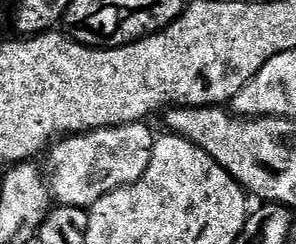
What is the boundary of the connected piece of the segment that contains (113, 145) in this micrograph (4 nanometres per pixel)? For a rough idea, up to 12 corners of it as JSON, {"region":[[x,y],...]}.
{"region":[[147,124],[70,135],[51,146],[55,198],[99,206],[149,176]]}

